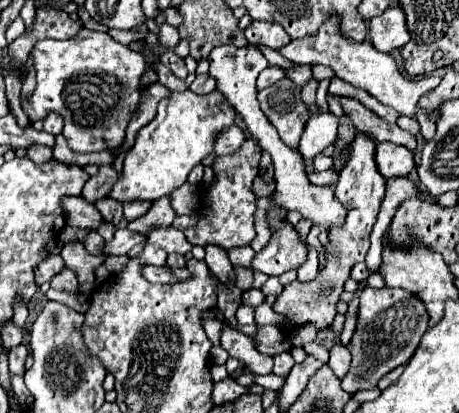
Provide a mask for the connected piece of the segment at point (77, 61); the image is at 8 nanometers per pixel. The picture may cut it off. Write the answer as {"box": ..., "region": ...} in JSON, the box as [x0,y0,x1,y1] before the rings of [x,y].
{"box":[23,28,151,152],"region":[[[81,28],[75,38],[69,40],[41,40],[33,48],[35,70],[37,70],[37,88],[31,98],[23,102],[23,110],[31,120],[43,120],[45,114],[57,112],[63,116],[63,136],[73,152],[103,152],[119,150],[125,142],[125,130],[133,118],[139,100],[141,100],[141,78],[151,70],[147,60],[129,50],[125,44],[113,40],[107,32],[95,32]]]}

